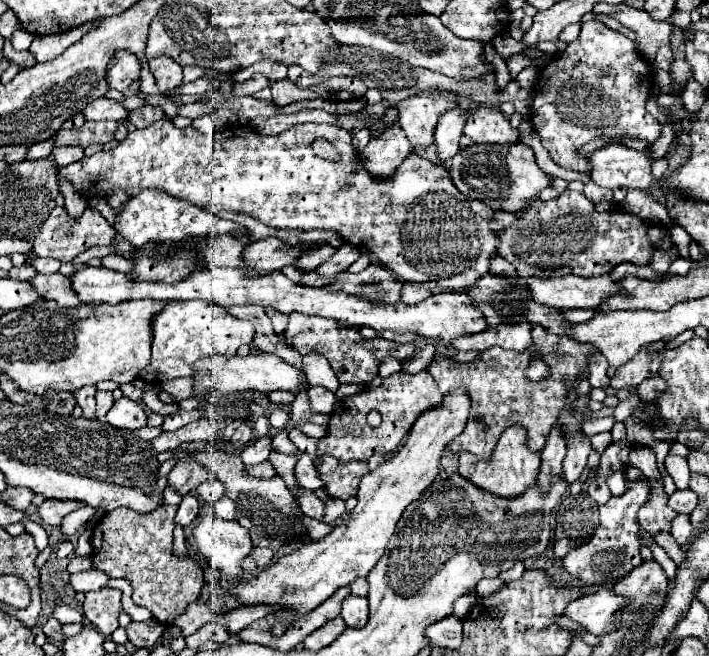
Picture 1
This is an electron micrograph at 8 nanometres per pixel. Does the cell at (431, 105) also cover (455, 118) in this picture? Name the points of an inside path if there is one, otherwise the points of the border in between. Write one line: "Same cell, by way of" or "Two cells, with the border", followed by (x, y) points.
Two cells, with the border (434, 144), (434, 133), (435, 128), (439, 123), (439, 118), (443, 115), (443, 112), (449, 111), (451, 108), (457, 107), (460, 103)

